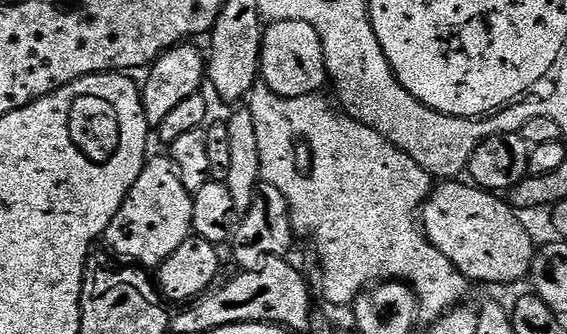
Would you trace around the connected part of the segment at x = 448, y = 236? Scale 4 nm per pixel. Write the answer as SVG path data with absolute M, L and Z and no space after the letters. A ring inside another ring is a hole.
M440 182L424 201L422 227L428 241L470 282L512 284L532 271L534 243L519 220L517 209L495 192L486 192L471 183Z

